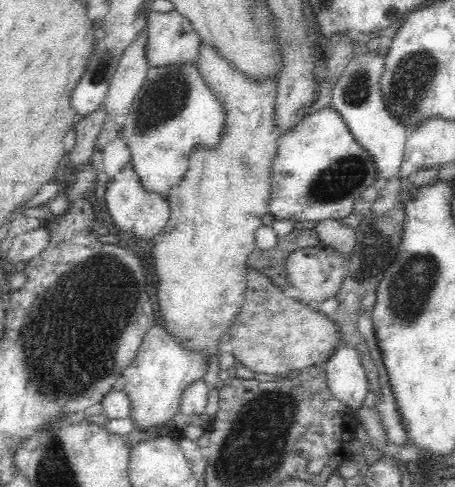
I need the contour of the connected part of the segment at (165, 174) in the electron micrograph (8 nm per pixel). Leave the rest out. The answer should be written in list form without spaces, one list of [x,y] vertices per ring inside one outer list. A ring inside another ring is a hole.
[[[194,61],[187,65],[167,65],[166,67],[151,67],[148,69],[145,81],[137,97],[132,101],[129,111],[119,119],[118,137],[126,143],[131,167],[139,176],[141,187],[147,193],[160,193],[167,198],[169,189],[177,181],[181,181],[187,173],[187,158],[195,144],[212,146],[219,141],[220,131],[224,122],[224,111],[221,102],[204,85]]]

